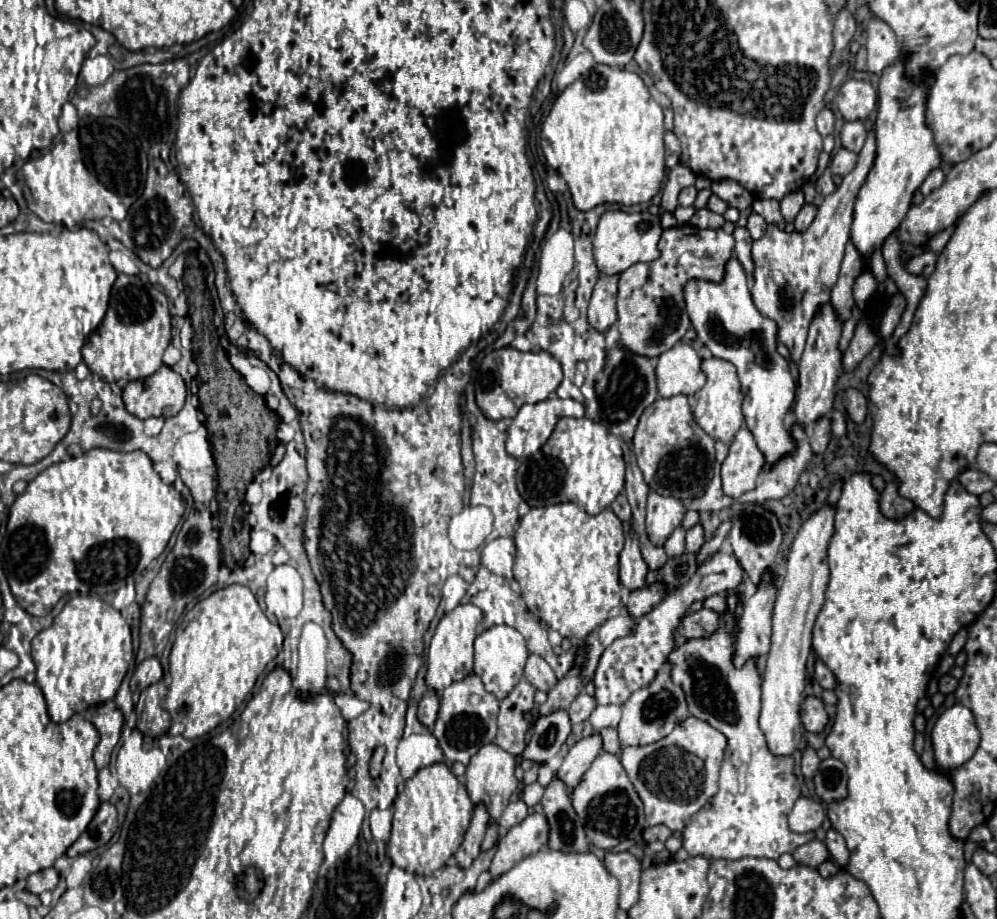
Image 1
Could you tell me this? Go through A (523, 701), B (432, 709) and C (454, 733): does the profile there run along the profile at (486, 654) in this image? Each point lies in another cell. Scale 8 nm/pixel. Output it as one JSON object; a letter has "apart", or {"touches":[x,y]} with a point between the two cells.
{"A":{"touches":[512,689]},"B":"apart","C":{"touches":[485,688]}}

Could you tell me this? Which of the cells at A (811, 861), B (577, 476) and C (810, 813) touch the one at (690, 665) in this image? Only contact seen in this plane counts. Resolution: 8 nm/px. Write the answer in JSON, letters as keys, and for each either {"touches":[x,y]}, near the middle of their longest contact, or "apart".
{"A":{"touches":[804,844]},"B":"apart","C":{"touches":[787,820]}}

